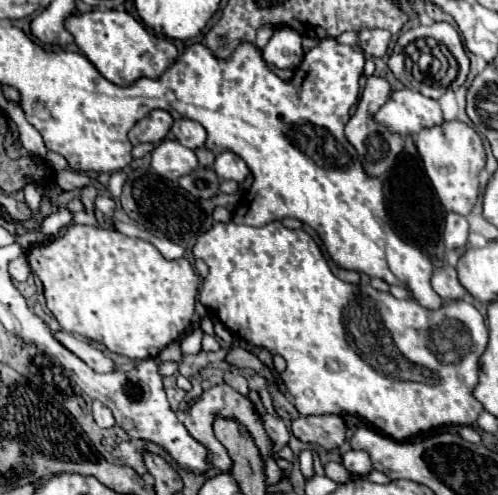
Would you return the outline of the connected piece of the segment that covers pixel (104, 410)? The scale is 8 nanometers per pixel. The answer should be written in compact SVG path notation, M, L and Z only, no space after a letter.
M99 400L93 402L93 418L95 418L95 422L97 422L101 428L111 428L111 426L115 426L115 420L113 420L113 416L111 416L111 410L109 410L105 404L101 404Z

